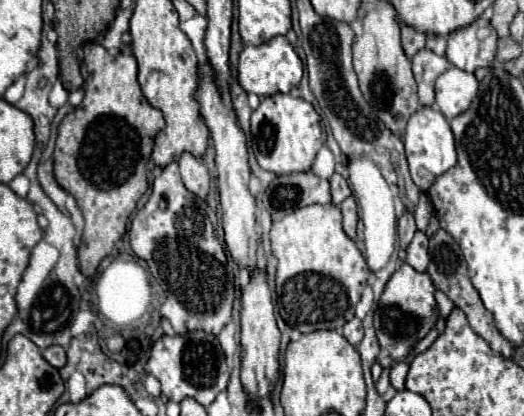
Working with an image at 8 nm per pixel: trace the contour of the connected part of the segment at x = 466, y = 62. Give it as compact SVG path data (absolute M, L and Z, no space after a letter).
M483 17L447 37L447 59L463 71L475 73L479 67L491 67L495 55L497 33Z

